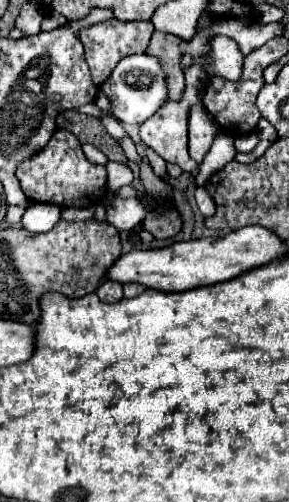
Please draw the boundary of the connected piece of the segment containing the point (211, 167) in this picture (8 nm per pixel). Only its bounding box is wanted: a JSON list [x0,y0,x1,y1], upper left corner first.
[196,129,236,185]

